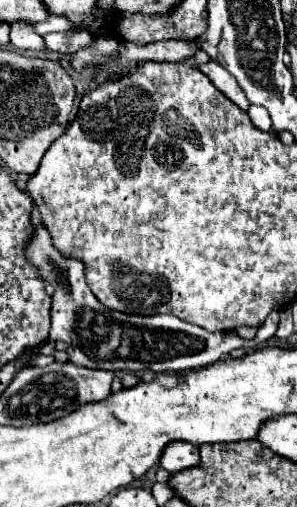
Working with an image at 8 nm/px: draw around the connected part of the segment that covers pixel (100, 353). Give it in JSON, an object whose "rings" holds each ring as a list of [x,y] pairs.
{"rings":[[[34,221],[34,235],[26,245],[26,259],[38,267],[44,283],[56,287],[52,295],[52,341],[64,341],[68,345],[70,363],[84,365],[90,369],[152,369],[160,371],[180,371],[180,369],[196,369],[204,365],[212,365],[228,355],[232,349],[252,351],[260,343],[268,341],[279,324],[279,312],[273,311],[266,323],[258,329],[258,337],[246,341],[236,331],[220,331],[208,333],[198,325],[184,323],[174,315],[154,315],[154,317],[138,317],[126,315],[120,311],[106,309],[90,291],[84,281],[84,269],[78,259],[64,259],[52,247],[52,239],[40,221]]]}

